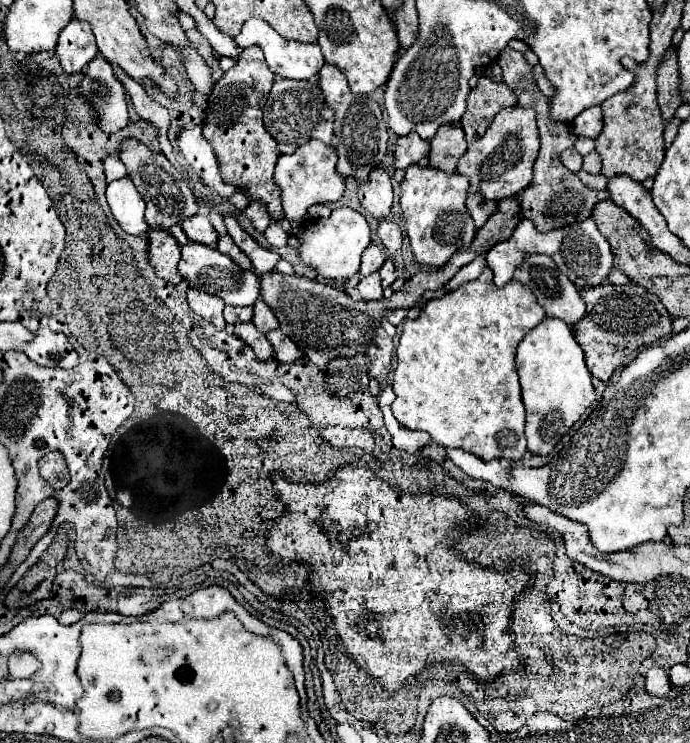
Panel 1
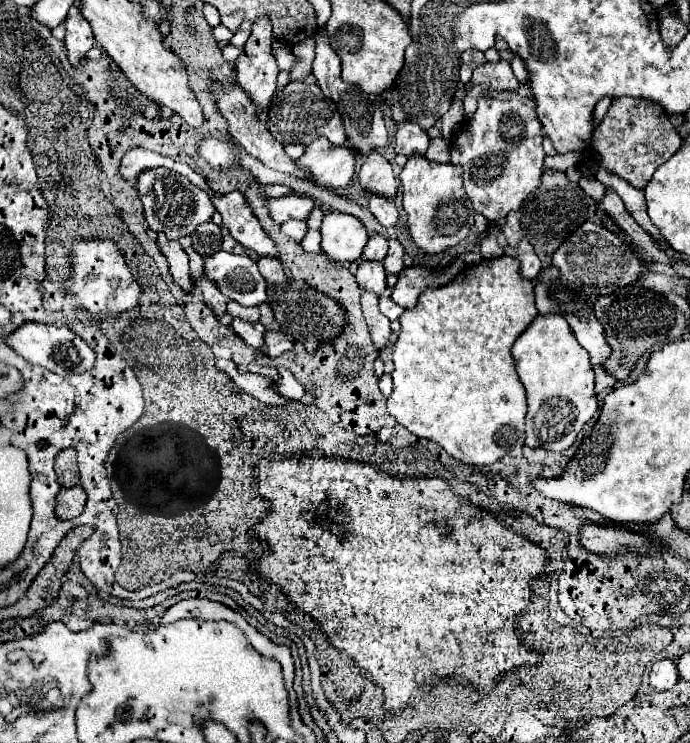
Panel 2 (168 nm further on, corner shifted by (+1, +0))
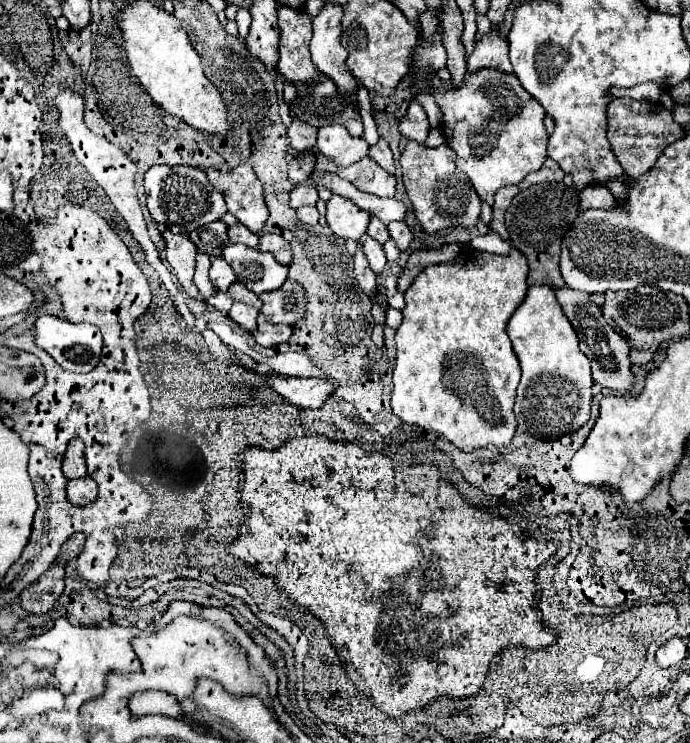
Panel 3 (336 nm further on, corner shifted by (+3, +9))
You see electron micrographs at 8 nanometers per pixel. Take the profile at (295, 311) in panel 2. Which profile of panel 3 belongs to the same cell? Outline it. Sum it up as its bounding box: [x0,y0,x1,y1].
[258,232,288,262]

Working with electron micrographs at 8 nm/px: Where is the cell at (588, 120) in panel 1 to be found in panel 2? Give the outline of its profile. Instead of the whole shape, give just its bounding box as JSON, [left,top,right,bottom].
[594,97,610,129]

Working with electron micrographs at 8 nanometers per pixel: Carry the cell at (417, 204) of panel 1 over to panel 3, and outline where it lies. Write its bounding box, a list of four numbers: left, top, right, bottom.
[400,140,480,234]

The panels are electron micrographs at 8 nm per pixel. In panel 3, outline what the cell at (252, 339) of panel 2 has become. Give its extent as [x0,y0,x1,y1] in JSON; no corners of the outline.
[228,302,258,332]

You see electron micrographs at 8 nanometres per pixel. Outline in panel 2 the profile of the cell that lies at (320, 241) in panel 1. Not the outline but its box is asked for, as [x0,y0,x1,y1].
[322,211,368,263]

